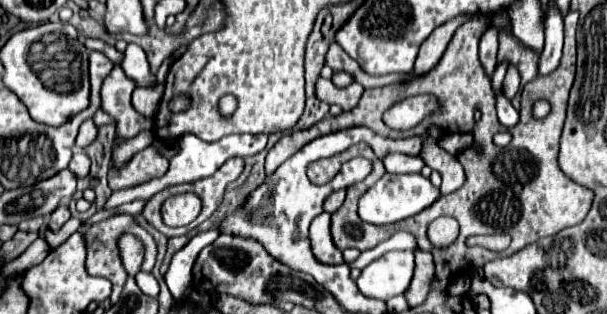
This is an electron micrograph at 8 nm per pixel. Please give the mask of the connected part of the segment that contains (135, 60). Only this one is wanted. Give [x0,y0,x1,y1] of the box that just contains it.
[121,43,155,87]

